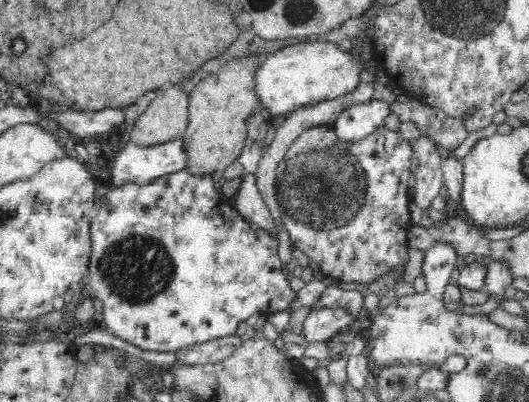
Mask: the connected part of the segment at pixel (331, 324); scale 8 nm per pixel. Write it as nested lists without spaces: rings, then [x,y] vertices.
[[[342,309],[312,310],[304,321],[302,337],[310,342],[325,342],[338,333],[342,328],[351,327],[354,323]]]

